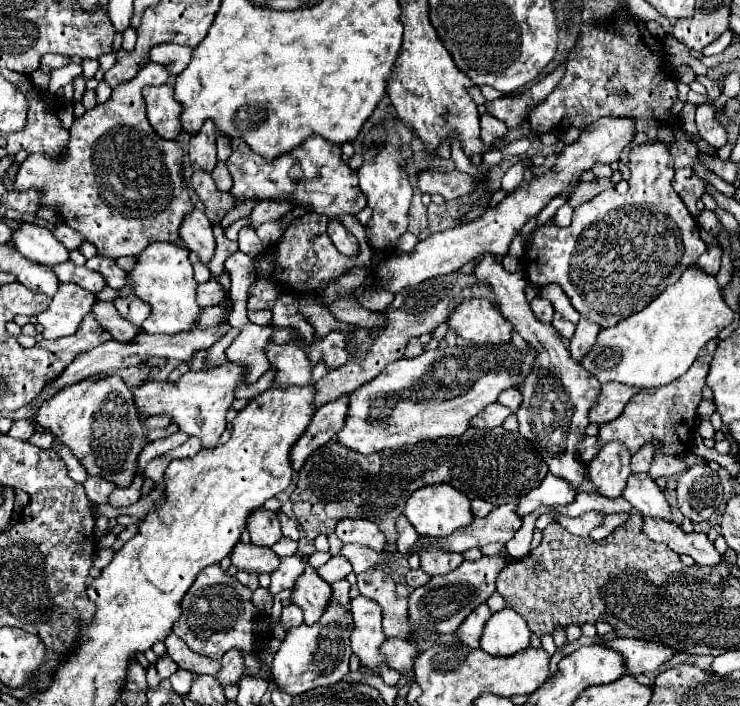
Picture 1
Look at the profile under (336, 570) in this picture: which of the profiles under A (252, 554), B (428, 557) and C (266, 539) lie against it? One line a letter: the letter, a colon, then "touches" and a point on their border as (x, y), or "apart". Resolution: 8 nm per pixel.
A: apart
B: apart
C: apart

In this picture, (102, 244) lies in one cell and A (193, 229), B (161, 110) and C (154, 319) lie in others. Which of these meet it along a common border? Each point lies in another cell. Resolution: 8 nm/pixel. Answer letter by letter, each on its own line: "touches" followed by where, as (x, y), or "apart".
A: touches (182, 223)
B: touches (146, 115)
C: touches (153, 242)

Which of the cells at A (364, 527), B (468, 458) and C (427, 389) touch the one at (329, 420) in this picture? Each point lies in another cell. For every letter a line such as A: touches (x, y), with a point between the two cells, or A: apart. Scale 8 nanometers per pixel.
A: apart
B: touches (315, 450)
C: touches (346, 416)

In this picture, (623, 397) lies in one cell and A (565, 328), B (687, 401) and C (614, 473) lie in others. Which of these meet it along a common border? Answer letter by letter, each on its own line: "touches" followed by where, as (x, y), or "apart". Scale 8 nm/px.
A: apart
B: touches (622, 411)
C: apart

